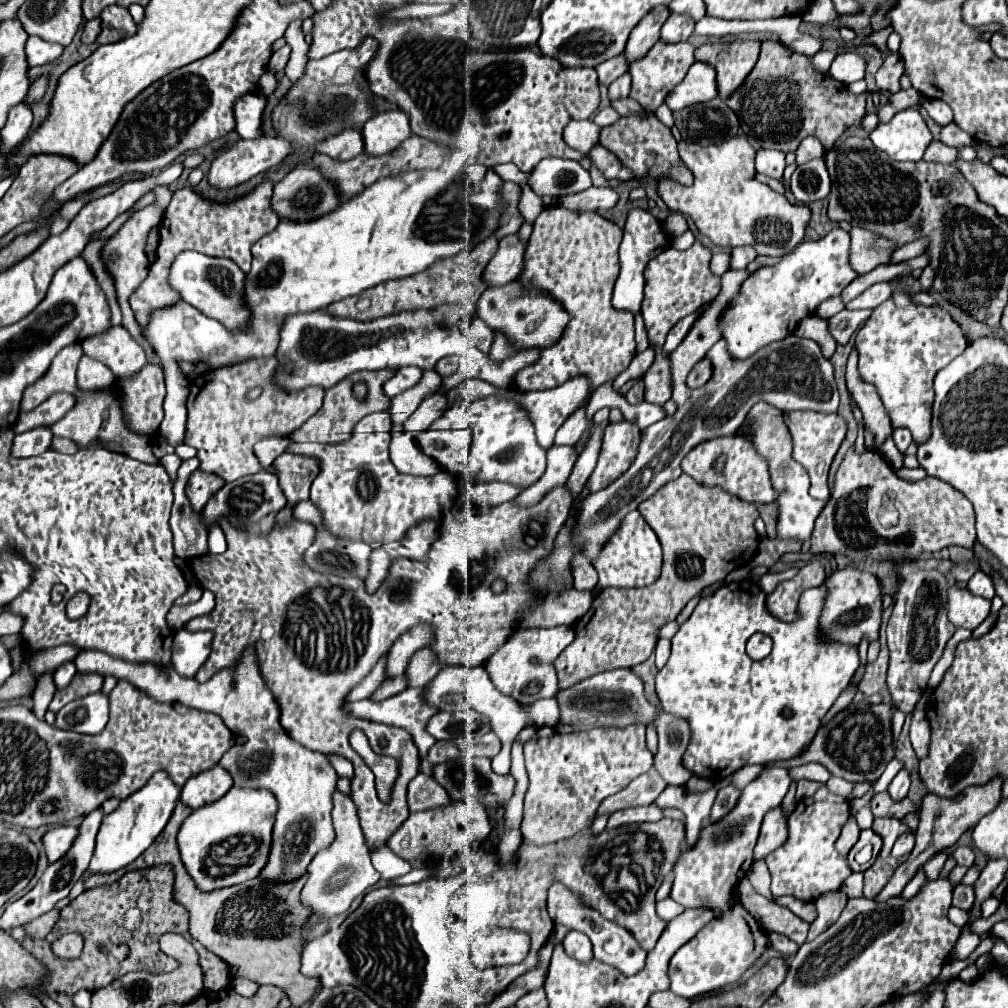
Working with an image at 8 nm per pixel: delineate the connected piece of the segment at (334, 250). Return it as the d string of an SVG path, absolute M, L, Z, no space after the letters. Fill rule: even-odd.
M487 170L485 182L459 196L459 184L453 172L411 172L381 178L377 184L365 188L361 196L341 202L333 212L321 218L297 224L279 220L279 226L253 246L253 266L251 272L245 274L243 292L251 310L247 328L227 330L219 320L205 316L187 302L151 312L149 324L141 328L141 332L161 358L165 372L165 418L159 426L159 434L171 446L183 442L189 388L184 385L179 362L205 362L211 368L221 368L257 356L273 356L287 314L325 310L329 304L357 296L379 282L421 272L439 256L445 258L471 248L475 232L479 240L479 220L487 218L485 238L499 226L499 184L501 178L493 170Z

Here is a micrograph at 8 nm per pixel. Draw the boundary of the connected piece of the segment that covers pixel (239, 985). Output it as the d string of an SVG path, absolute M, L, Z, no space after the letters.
M235 978L231 980L231 988L237 992L237 994L243 994L243 996L253 996L259 988L259 984L251 982L251 980L245 980L245 978Z

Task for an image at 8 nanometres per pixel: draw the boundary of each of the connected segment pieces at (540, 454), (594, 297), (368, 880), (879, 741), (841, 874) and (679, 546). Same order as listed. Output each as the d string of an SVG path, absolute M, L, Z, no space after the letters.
M489 396L475 400L471 406L473 442L469 450L467 478L477 482L507 482L519 488L531 486L545 472L545 450L537 444L533 424L527 414L503 398Z
M543 196L541 200L549 208L545 208L533 224L533 232L531 232L531 238L529 238L527 248L525 248L523 270L515 278L515 282L530 284L531 288L548 291L553 300L563 304L563 308L565 308L565 312L569 312L571 320L565 326L565 332L561 334L561 338L553 346L541 348L541 358L535 364L519 370L513 376L511 384L517 386L519 390L543 390L561 386L571 378L583 376L591 382L591 388L587 394L587 400L591 400L597 386L615 380L631 364L631 360L635 356L635 346L637 346L631 312L617 310L611 304L613 286L615 286L615 280L619 276L619 254L617 252L619 252L623 232L617 224L599 216L597 212L581 212L581 214L569 212L561 206L555 206L557 198L551 198L551 196L547 196L547 198Z
M339 788L333 792L333 826L335 826L335 840L329 848L321 850L313 862L307 868L307 884L301 892L301 904L311 910L311 916L307 918L307 926L317 926L321 922L327 922L341 912L349 910L351 902L365 894L367 888L375 886L379 882L379 872L373 868L369 850L365 848L363 832L359 826L359 818L355 812L355 806L349 796L345 796Z
M861 700L859 704L849 704L843 712L821 726L805 754L793 760L775 762L775 766L791 768L809 762L821 762L833 776L845 778L849 782L871 782L883 774L883 764L887 764L893 754L895 748L891 736L891 708L887 704L867 704Z
M827 788L817 790L813 798L805 798L797 804L789 816L789 838L787 842L771 852L765 862L771 872L771 894L773 896L795 896L799 900L815 900L825 892L833 892L843 886L851 868L845 858L833 848L843 824L849 818L847 798L831 794Z
M687 474L665 484L655 496L641 502L637 510L659 536L663 546L663 572L651 586L603 588L599 592L591 610L575 626L575 642L553 662L561 690L597 672L631 668L645 662L655 648L657 630L675 620L683 606L705 586L723 582L737 568L737 550L741 568L751 562L759 546L759 534L755 530L755 520L759 518L757 508L729 496L717 486L703 488Z

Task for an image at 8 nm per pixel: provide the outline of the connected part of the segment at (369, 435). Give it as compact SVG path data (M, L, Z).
M373 412L357 422L357 428L347 442L287 446L285 452L315 458L319 464L319 474L311 486L311 502L319 508L329 534L367 544L395 542L421 520L439 520L443 506L455 500L457 482L451 474L439 472L421 478L395 470L389 460L389 430L389 412Z

